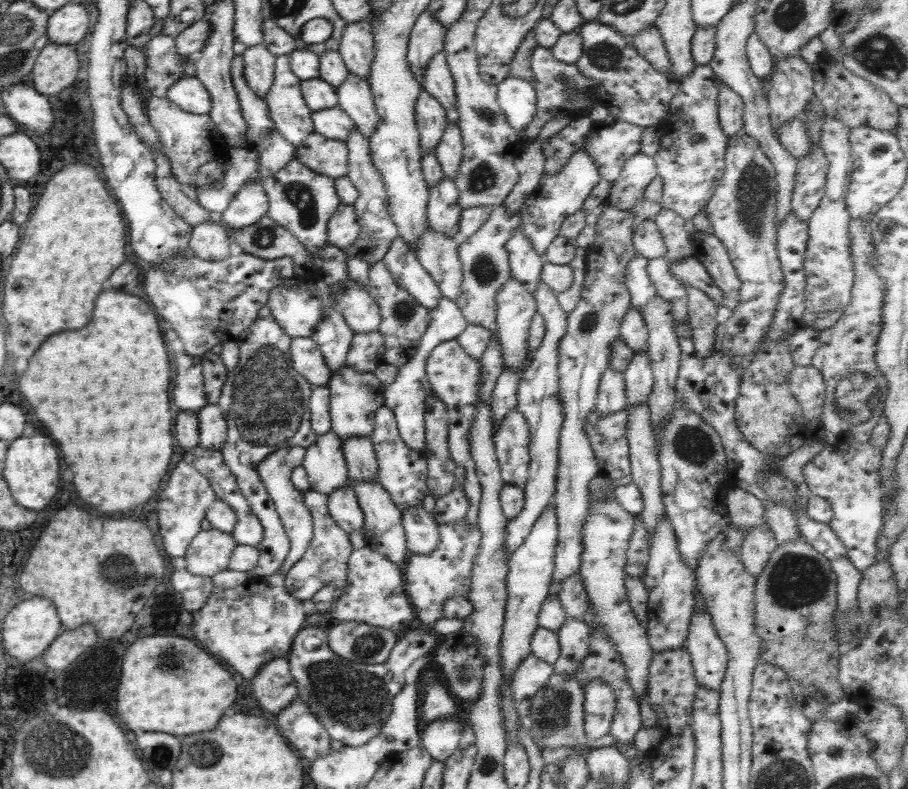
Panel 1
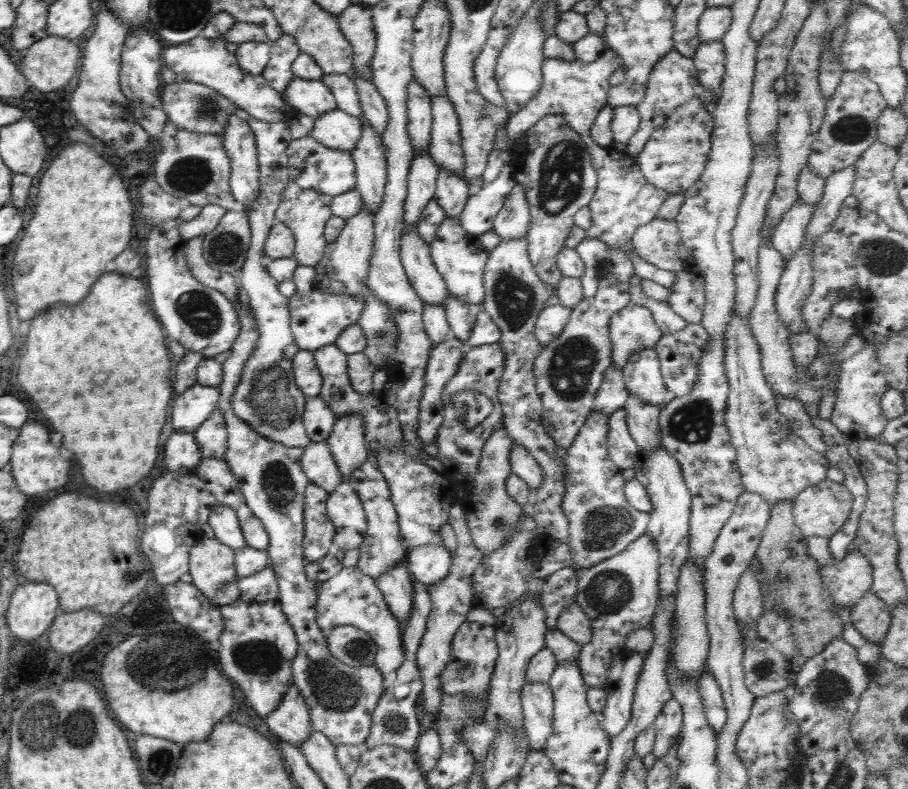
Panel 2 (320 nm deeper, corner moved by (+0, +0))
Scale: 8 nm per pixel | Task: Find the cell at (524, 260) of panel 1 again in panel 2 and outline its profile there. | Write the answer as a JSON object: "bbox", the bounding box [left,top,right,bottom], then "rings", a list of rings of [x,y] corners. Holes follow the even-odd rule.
{"bbox":[492,183,529,241],"rings":[[[516,183],[504,201],[504,206],[498,211],[492,230],[505,241],[526,237],[529,228],[529,204],[524,187]]]}

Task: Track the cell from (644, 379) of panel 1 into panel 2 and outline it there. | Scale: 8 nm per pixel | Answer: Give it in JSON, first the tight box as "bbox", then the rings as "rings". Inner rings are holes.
{"bbox":[623,394,662,451],"rings":[[[633,394],[629,395],[623,408],[626,411],[630,436],[636,441],[638,449],[642,451],[658,449],[661,444],[659,416],[662,408],[644,402]]]}

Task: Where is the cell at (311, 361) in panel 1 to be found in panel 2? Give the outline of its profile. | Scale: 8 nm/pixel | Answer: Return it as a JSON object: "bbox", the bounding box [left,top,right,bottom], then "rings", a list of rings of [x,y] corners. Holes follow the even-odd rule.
{"bbox":[292,350,323,398],"rings":[[[299,350],[292,359],[295,383],[303,392],[305,398],[319,396],[323,378],[316,366],[313,353],[308,350]]]}

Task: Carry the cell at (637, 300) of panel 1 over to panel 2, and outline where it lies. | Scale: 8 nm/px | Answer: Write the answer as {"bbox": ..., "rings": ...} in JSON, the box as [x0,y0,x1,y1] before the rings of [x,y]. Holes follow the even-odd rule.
{"bbox":[609,303,663,368],"rings":[[[628,303],[609,320],[612,364],[624,368],[626,361],[643,348],[653,348],[663,334],[645,306]]]}

